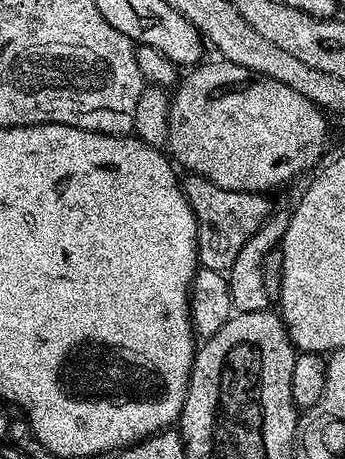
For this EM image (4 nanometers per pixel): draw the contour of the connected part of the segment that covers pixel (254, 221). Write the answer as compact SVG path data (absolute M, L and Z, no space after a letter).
M189 173L183 179L184 195L196 217L196 257L205 270L226 272L234 264L242 244L265 222L270 213L268 198L263 194L234 192L218 188L210 180Z

